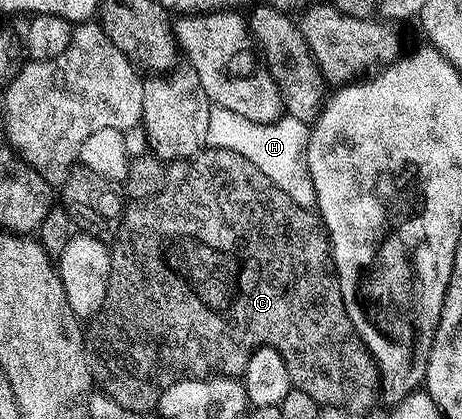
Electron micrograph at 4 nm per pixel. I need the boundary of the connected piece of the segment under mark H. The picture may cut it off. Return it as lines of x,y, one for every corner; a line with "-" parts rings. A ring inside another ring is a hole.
212,104
208,111
205,142
208,146
231,149
232,152
247,157
261,172
271,178
273,184
279,185
296,203
302,204
303,187
307,189
312,186
304,153
306,141
309,139
309,128
306,120
288,113
273,123
259,123
250,121
231,109

